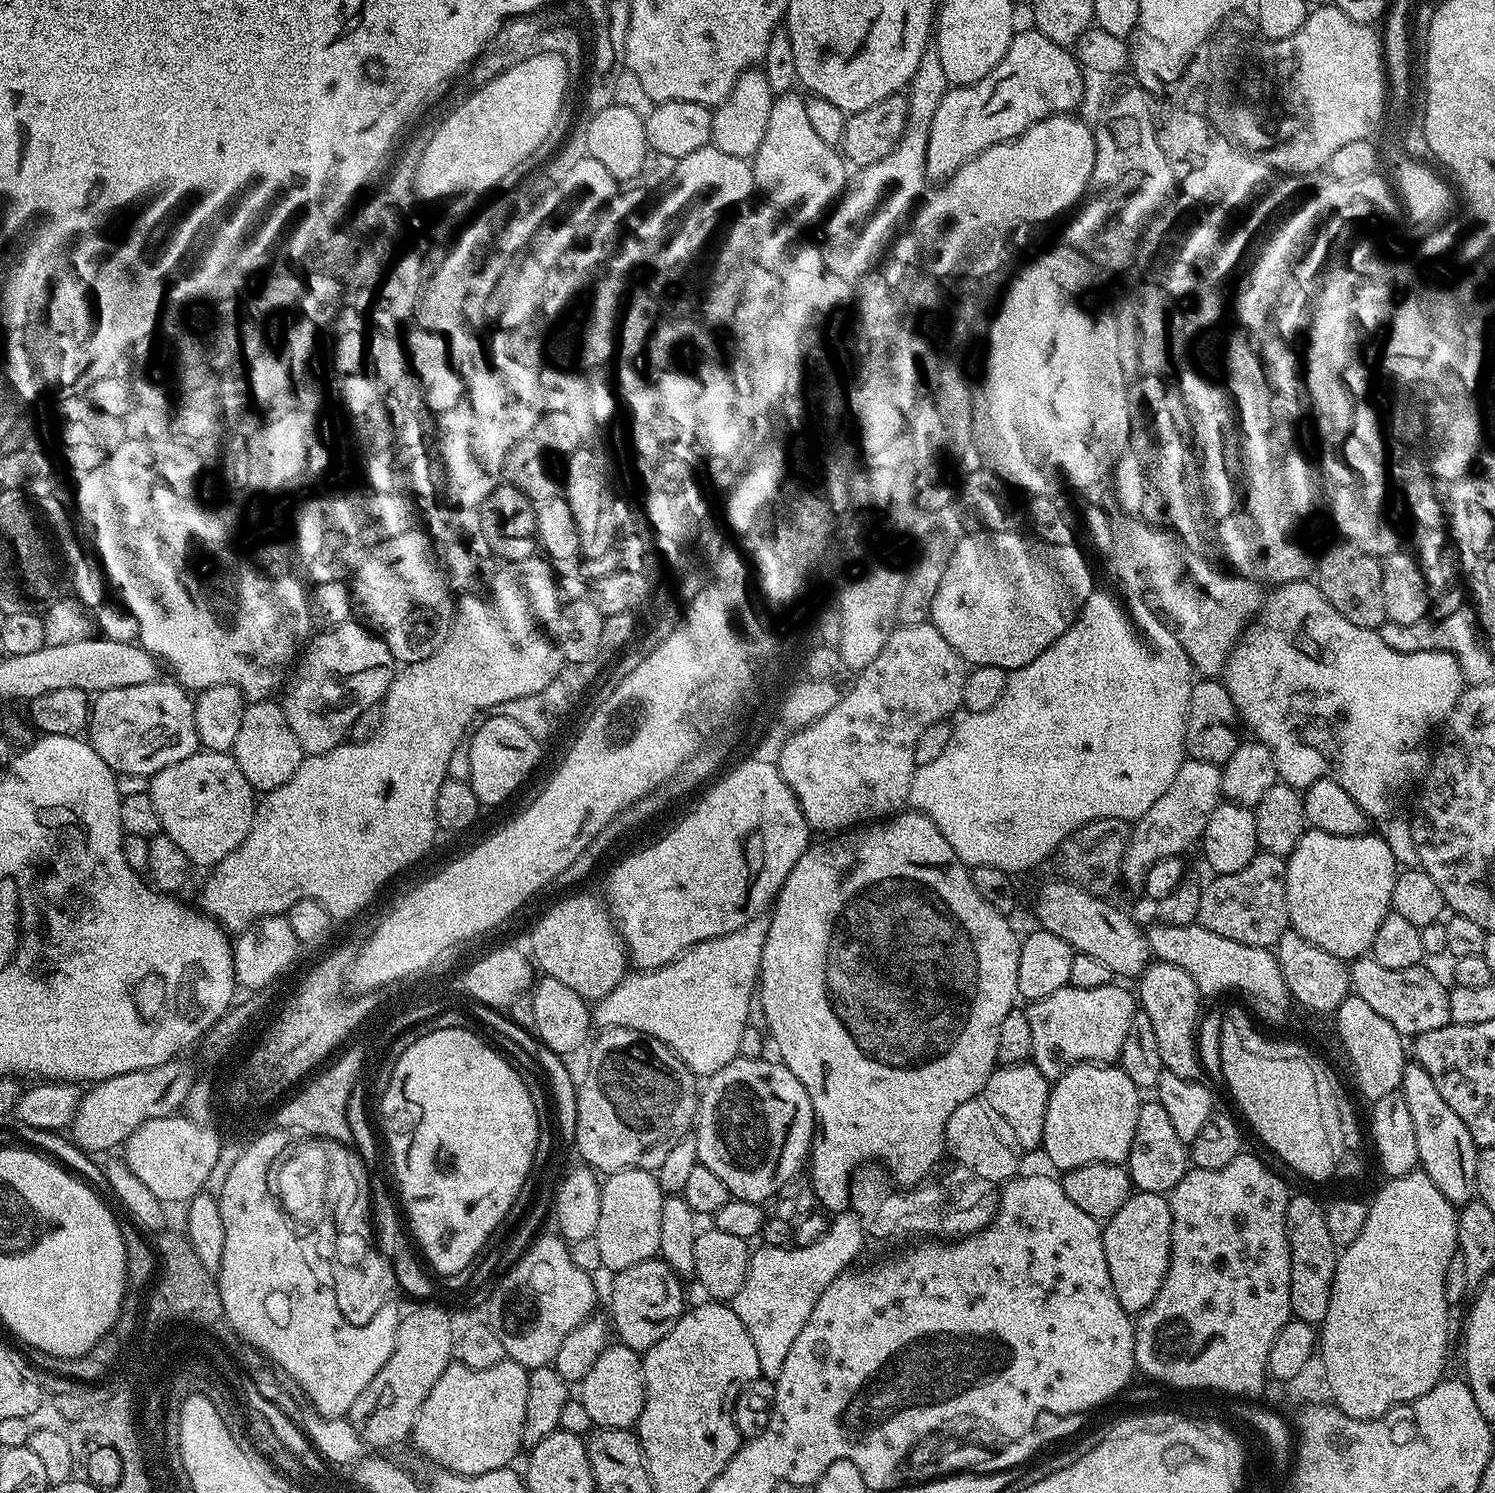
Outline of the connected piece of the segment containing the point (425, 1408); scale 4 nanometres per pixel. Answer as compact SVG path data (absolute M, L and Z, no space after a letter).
M505 1358L502 1362L498 1362L498 1366L490 1366L490 1370L470 1370L470 1366L453 1362L446 1366L446 1370L442 1374L442 1378L438 1378L438 1382L434 1382L434 1390L430 1390L430 1394L426 1394L426 1402L422 1402L422 1410L418 1414L418 1418L412 1427L411 1443L416 1443L416 1448L428 1460L433 1460L437 1469L444 1469L450 1472L457 1472L463 1476L477 1476L478 1474L486 1474L490 1470L498 1470L499 1468L507 1468L513 1463L512 1459L516 1456L516 1451L521 1451L522 1445L522 1422L526 1422L526 1390L528 1389L528 1373L529 1369L524 1368L520 1364Z

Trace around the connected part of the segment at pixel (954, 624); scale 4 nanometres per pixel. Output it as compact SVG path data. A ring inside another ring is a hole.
M969 531L950 554L950 566L946 566L938 594L934 594L930 622L969 665L1018 670L1036 663L1076 623L1084 604L1092 598L1092 568L1076 544L1045 544L1020 532L979 531Z

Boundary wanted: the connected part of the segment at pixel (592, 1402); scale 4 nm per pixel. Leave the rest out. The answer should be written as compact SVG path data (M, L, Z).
M619 1342L609 1343L604 1353L590 1366L590 1374L579 1381L578 1399L586 1406L596 1428L632 1428L644 1405L644 1361L641 1353Z

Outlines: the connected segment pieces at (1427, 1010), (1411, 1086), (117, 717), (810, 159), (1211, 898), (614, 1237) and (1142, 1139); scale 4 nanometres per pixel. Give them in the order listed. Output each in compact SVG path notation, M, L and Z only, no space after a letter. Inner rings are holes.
M1365 954L1351 961L1348 969L1348 982L1351 995L1362 998L1369 1006L1394 1030L1398 1030L1405 1038L1415 1038L1418 1034L1426 1034L1426 1030L1438 1030L1451 1020L1449 989L1425 966L1390 970L1382 966L1382 962L1373 960Z
M1415 1062L1405 1063L1404 1077L1398 1089L1406 1098L1406 1106L1410 1106L1410 1118L1414 1122L1414 1138L1418 1138L1418 1164L1428 1175L1430 1182L1442 1190L1442 1194L1451 1204L1463 1206L1476 1196L1476 1154L1477 1146L1474 1138L1470 1138L1470 1130L1462 1123L1462 1118L1446 1106L1442 1094L1434 1087L1430 1074L1422 1070Z
M157 678L149 684L118 686L114 690L95 693L90 704L86 736L92 749L100 755L102 762L106 762L106 766L112 768L113 772L150 778L158 770L174 762L182 762L182 758L190 758L200 748L200 739L194 726L194 700L189 689L181 688L175 682L163 684L162 680Z
M796 90L784 92L773 99L762 146L758 146L756 155L750 160L756 192L764 195L763 199L773 208L785 213L793 212L801 225L820 219L823 221L846 187L846 161L833 145L818 138L806 114L804 101L805 97Z
M1260 850L1252 855L1242 870L1221 872L1200 889L1198 923L1222 938L1242 942L1246 946L1275 949L1282 934L1289 931L1288 899L1286 898L1285 857Z
M627 1168L611 1173L600 1186L600 1213L595 1238L602 1254L602 1265L615 1274L638 1262L653 1259L660 1251L658 1242L662 1227L662 1202L665 1193L647 1168Z
M1155 1098L1143 1101L1138 1110L1138 1126L1134 1126L1134 1142L1130 1142L1130 1150L1126 1161L1128 1176L1132 1179L1133 1189L1141 1192L1171 1193L1190 1167L1190 1152L1178 1138L1170 1118L1166 1118L1166 1110Z

